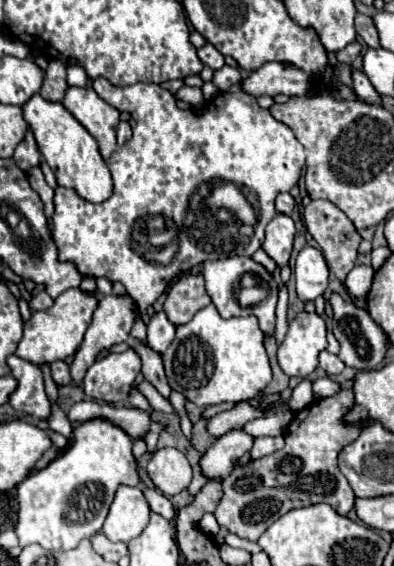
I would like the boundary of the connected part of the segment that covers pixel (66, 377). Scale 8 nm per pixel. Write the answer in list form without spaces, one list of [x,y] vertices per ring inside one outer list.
[[[56,361],[50,365],[50,371],[52,371],[52,379],[58,383],[58,385],[70,385],[70,367],[64,363],[64,361]]]

